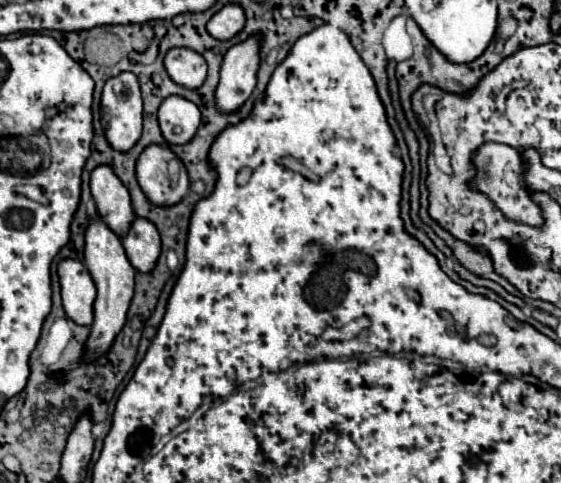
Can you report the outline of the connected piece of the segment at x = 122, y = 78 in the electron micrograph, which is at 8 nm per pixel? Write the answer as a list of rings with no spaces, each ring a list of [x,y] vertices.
[[[121,72],[119,76],[109,78],[103,88],[101,104],[109,110],[109,118],[103,120],[109,146],[117,152],[129,152],[141,138],[143,102],[137,76]]]

